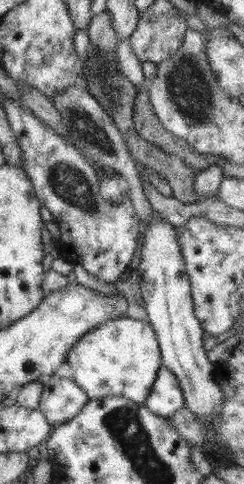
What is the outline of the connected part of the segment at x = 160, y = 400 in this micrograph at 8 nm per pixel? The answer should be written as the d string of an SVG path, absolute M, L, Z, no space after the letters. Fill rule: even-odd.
M162 366L144 406L149 412L162 418L170 418L177 410L186 407L183 391L171 370Z

